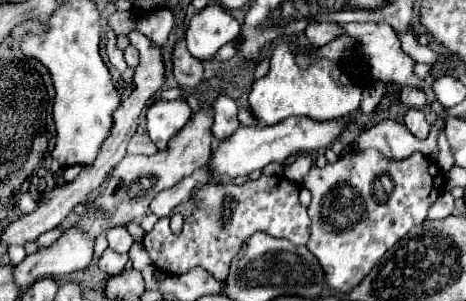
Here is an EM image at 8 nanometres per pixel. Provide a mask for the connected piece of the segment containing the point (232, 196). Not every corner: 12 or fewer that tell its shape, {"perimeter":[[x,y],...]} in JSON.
{"perimeter":[[285,176],[205,184],[143,246],[173,276],[225,280],[255,232],[307,244],[309,216]]}

